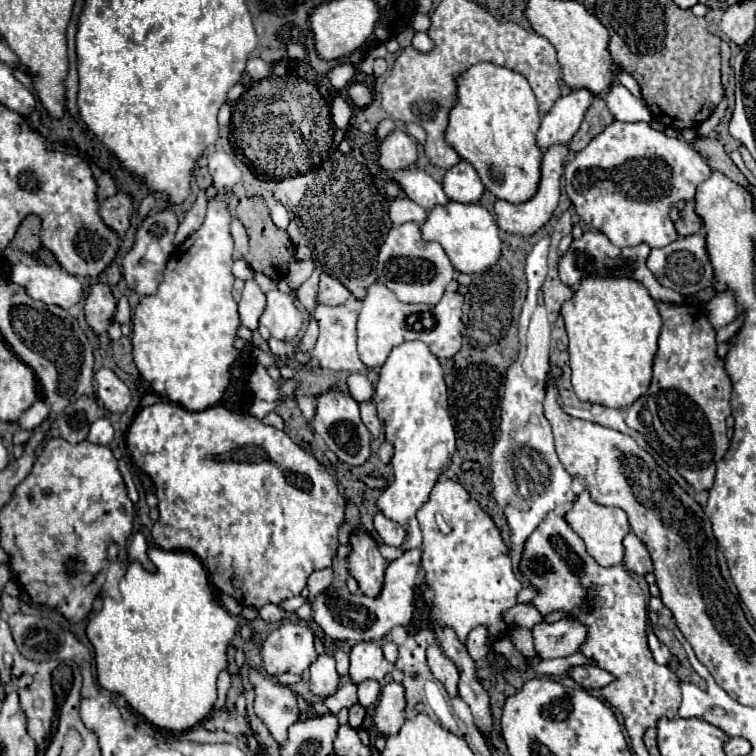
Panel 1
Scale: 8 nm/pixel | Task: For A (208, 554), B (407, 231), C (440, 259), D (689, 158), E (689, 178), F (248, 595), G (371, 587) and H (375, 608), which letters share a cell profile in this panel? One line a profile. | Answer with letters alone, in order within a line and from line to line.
A F
B C
D E
G
H

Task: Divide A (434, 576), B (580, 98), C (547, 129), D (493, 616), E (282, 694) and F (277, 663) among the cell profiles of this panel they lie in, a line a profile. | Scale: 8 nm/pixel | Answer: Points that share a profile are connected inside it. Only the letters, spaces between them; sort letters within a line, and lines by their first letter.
A D
B C
E
F

